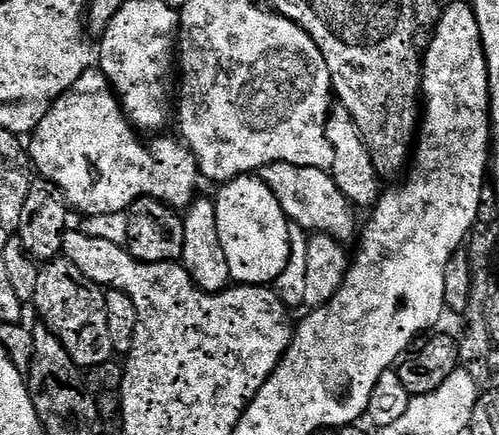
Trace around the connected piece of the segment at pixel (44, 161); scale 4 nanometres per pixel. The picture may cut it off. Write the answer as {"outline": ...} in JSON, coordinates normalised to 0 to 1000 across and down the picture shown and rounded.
{"outline":[[[182,154],[168,172],[160,172],[160,182],[144,191],[140,207],[126,214],[84,267],[76,294],[66,299],[58,317],[62,324],[60,333],[56,324],[56,361],[66,386],[74,395],[78,389],[82,405],[124,441],[138,478],[148,485],[158,480],[172,490],[164,494],[174,501],[251,490],[261,469],[279,453],[303,453],[343,476],[379,474],[399,441],[395,434],[397,416],[401,418],[397,368],[389,363],[389,354],[363,322],[347,324],[341,315],[325,315],[333,310],[311,313],[317,317],[295,333],[275,313],[283,315],[253,276],[253,262],[244,257],[244,244],[210,172]]]}

